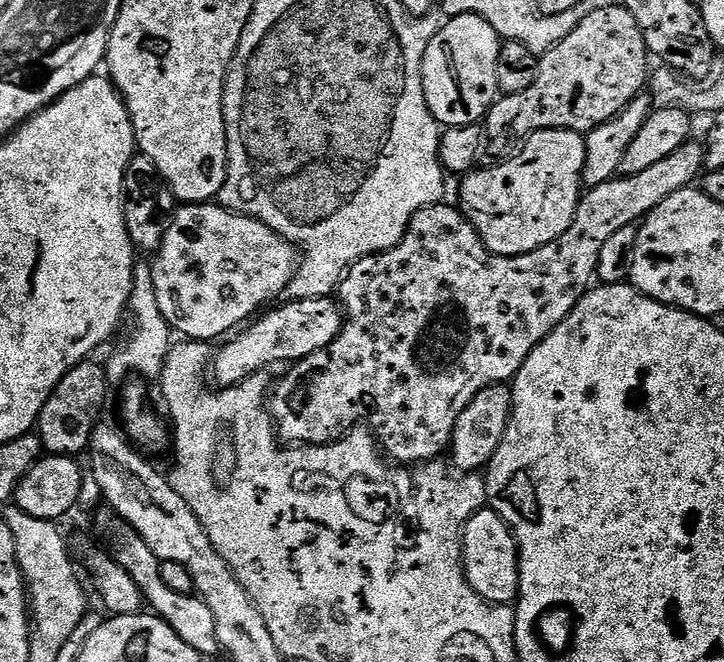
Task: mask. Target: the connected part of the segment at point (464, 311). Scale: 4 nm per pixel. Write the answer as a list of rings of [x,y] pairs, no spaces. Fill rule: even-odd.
[[[689,142],[678,146],[678,150],[674,150],[674,154],[669,154],[666,158],[662,158],[662,162],[657,162],[655,166],[642,170],[642,174],[620,176],[615,180],[602,182],[602,186],[587,189],[580,197],[578,210],[574,214],[574,222],[570,222],[570,230],[566,230],[566,234],[554,238],[554,242],[521,256],[492,255],[484,247],[484,243],[480,241],[476,227],[463,216],[459,207],[452,205],[451,208],[448,202],[441,202],[418,210],[418,214],[414,214],[414,218],[408,223],[406,234],[398,246],[394,246],[389,252],[380,252],[376,256],[362,258],[341,276],[338,303],[343,311],[345,322],[344,329],[338,334],[338,338],[334,338],[334,342],[327,350],[310,354],[305,360],[295,361],[287,369],[289,372],[281,378],[280,385],[277,388],[275,385],[271,389],[270,415],[276,425],[279,439],[284,442],[295,442],[300,446],[330,444],[334,440],[341,440],[353,428],[366,422],[367,427],[375,433],[377,445],[389,461],[400,466],[415,466],[437,459],[441,455],[439,452],[443,448],[445,451],[451,445],[452,431],[458,422],[458,414],[462,414],[462,410],[466,410],[466,406],[470,406],[474,394],[486,390],[486,386],[508,384],[515,380],[518,370],[524,365],[530,353],[568,317],[570,310],[574,310],[574,306],[583,298],[584,293],[593,287],[596,280],[598,254],[602,254],[602,246],[606,246],[606,241],[616,231],[622,230],[622,226],[630,226],[643,221],[649,212],[653,212],[659,204],[666,202],[666,198],[670,194],[683,188],[693,187],[701,179],[704,171],[703,143]]]

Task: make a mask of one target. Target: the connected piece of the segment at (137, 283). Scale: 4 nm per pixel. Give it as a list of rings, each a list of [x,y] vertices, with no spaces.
[[[140,258],[132,266],[132,293],[128,299],[127,311],[132,328],[126,344],[105,361],[105,372],[109,385],[123,385],[128,377],[137,376],[146,380],[159,379],[169,350],[174,342],[172,329],[158,307],[158,294],[154,294],[152,265],[147,259]]]

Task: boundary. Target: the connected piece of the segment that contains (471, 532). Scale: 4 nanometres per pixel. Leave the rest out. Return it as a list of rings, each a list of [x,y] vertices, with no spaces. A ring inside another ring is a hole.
[[[490,506],[477,510],[464,527],[464,577],[489,604],[512,606],[520,595],[520,549],[508,523]]]

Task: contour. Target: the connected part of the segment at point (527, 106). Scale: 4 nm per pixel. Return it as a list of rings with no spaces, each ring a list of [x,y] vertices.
[[[610,2],[605,8],[585,11],[582,22],[578,22],[578,26],[574,26],[562,42],[540,56],[538,75],[534,77],[533,84],[518,94],[501,95],[488,109],[482,121],[483,155],[492,159],[489,161],[503,162],[521,147],[525,138],[547,128],[565,128],[581,134],[592,132],[618,115],[635,96],[645,91],[650,75],[648,60],[650,53],[642,38],[642,30],[638,30],[638,22],[634,22],[634,14],[630,14],[628,8]]]

